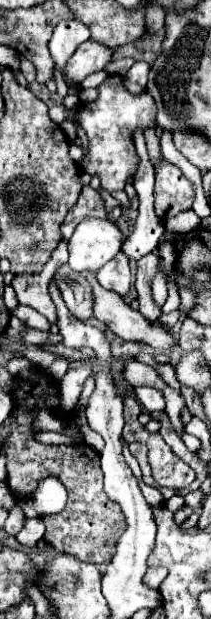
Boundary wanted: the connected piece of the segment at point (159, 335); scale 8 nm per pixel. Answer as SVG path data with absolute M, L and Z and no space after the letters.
M84 273L86 277L88 277L88 281L92 283L92 287L94 287L94 297L96 297L96 301L94 301L94 317L98 319L98 321L102 321L114 335L118 335L120 339L124 339L124 341L134 341L134 343L146 343L146 345L150 345L150 347L154 347L154 349L160 349L160 351L172 351L172 347L176 345L176 339L174 339L174 335L170 333L170 329L166 329L164 325L160 325L160 323L150 323L140 311L134 311L128 303L124 303L124 299L118 295L118 293L114 293L114 291L108 291L108 289L104 289L98 281L96 281L96 275L94 273Z

